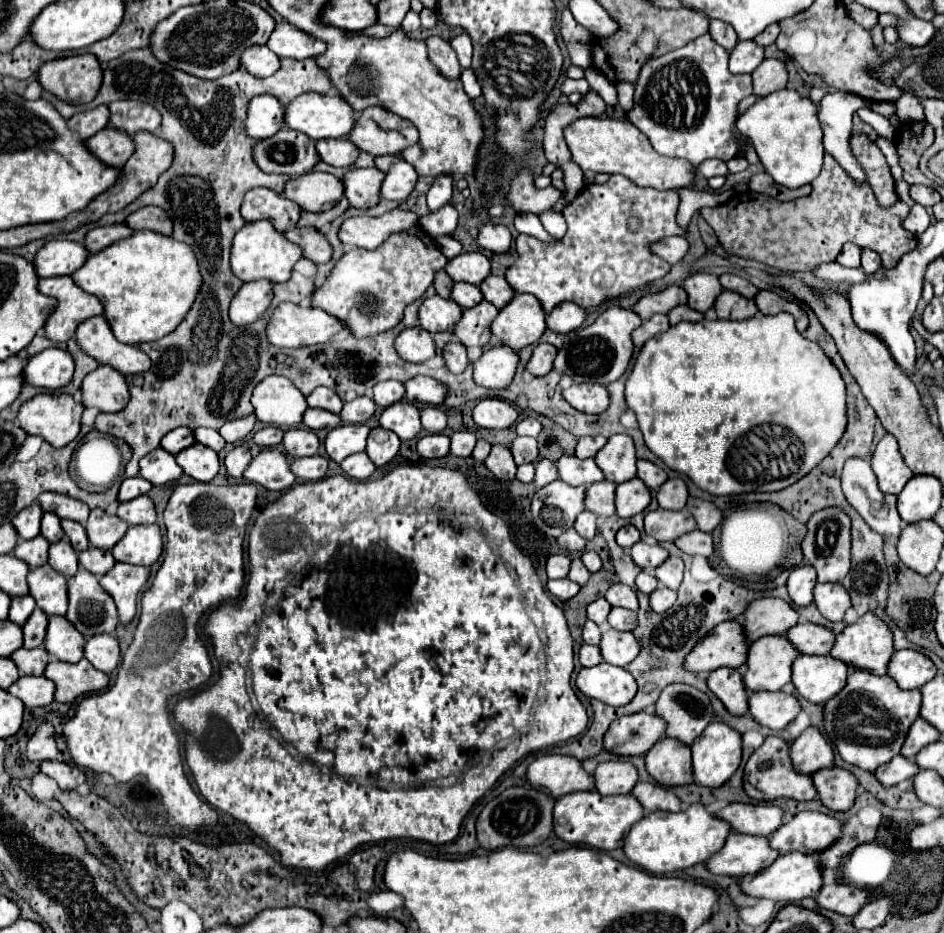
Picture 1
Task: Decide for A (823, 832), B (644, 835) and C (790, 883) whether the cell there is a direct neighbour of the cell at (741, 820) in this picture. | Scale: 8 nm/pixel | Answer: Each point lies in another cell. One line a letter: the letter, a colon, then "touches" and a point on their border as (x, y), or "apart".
A: touches (776, 828)
B: touches (723, 820)
C: apart

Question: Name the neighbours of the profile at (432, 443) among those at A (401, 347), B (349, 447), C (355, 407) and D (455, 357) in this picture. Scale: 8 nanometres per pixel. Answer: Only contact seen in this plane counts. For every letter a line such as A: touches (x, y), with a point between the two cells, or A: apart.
A: apart
B: apart
C: apart
D: apart

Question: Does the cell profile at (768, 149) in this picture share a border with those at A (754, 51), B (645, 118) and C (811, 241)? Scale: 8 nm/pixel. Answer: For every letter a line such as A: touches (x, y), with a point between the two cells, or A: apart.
A: apart
B: touches (738, 131)
C: touches (820, 170)

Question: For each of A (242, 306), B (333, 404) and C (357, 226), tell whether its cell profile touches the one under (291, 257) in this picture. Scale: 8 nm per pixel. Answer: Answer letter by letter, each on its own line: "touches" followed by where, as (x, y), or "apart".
A: touches (259, 279)
B: apart
C: apart

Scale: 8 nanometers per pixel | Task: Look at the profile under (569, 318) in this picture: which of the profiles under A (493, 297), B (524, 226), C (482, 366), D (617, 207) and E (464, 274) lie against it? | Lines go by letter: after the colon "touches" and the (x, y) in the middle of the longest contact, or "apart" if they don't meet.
A: apart
B: apart
C: apart
D: touches (572, 303)
E: apart

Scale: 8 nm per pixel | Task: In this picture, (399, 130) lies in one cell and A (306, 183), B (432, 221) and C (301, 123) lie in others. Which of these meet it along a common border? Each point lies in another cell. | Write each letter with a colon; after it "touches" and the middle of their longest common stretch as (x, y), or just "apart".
A: apart
B: apart
C: touches (352, 125)

